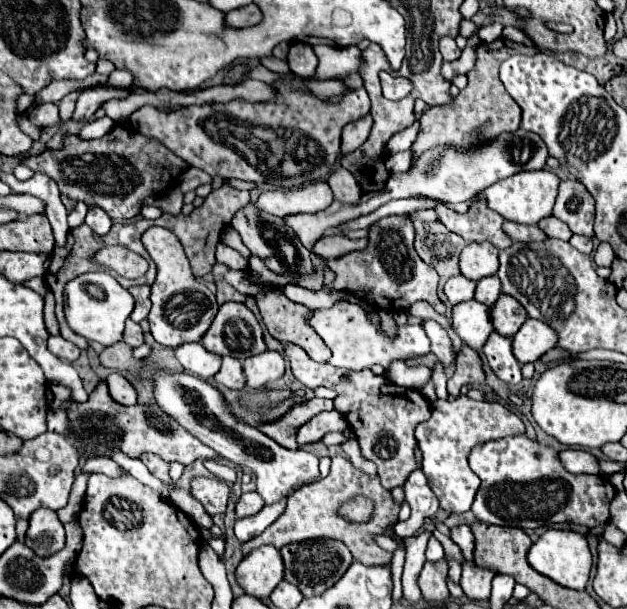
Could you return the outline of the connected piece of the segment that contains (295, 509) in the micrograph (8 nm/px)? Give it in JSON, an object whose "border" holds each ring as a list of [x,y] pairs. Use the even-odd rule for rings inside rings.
{"border":[[[333,456],[331,458],[331,472],[325,480],[319,480],[311,486],[303,486],[301,490],[297,490],[293,496],[289,496],[287,502],[287,512],[283,512],[283,516],[279,520],[275,520],[261,536],[257,536],[255,540],[249,540],[243,544],[243,554],[251,552],[253,548],[259,548],[263,544],[271,544],[275,548],[283,548],[287,544],[293,542],[301,542],[301,540],[309,540],[309,538],[337,538],[341,540],[353,554],[353,558],[361,564],[381,564],[387,566],[393,558],[391,552],[385,552],[383,548],[377,546],[375,536],[385,534],[385,530],[393,524],[397,524],[397,516],[399,516],[399,508],[401,504],[397,504],[391,496],[389,490],[385,490],[379,482],[379,476],[369,476],[363,470],[355,468],[345,456]],[[363,494],[367,498],[371,498],[375,502],[375,512],[371,522],[365,524],[353,524],[343,520],[341,516],[337,516],[337,508],[345,498]]]}

